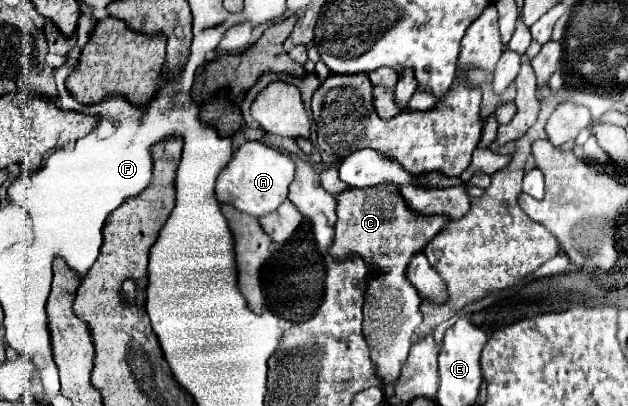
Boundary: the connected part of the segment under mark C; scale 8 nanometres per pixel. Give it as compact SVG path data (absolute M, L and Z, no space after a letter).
M382 184L382 188L352 188L342 192L336 198L336 236L328 248L328 254L336 260L344 262L358 254L368 266L362 334L382 388L400 378L400 368L406 362L414 332L422 324L422 298L406 276L408 264L438 234L442 222L448 220L446 216L422 216L412 212L396 188L394 184Z

